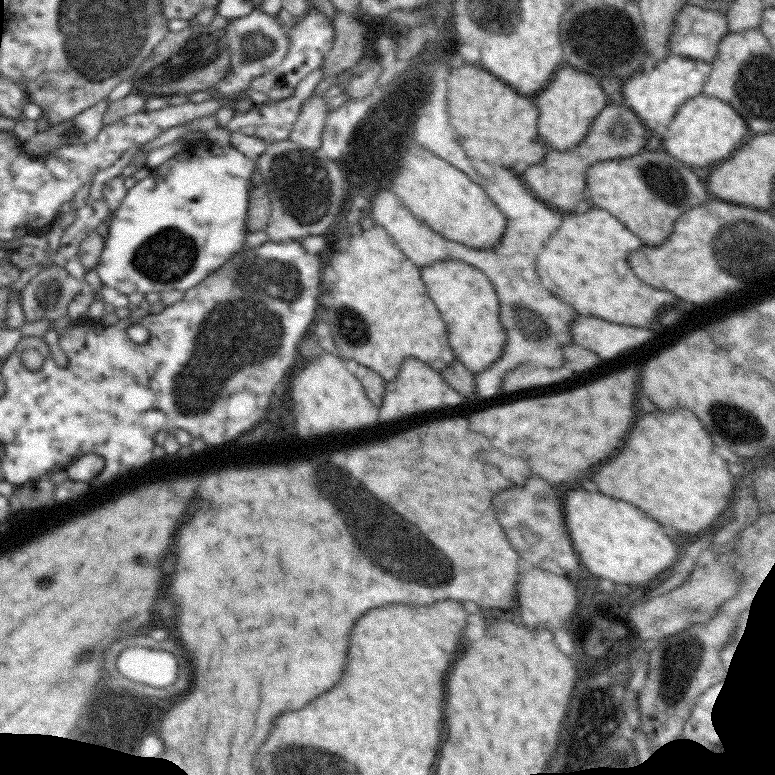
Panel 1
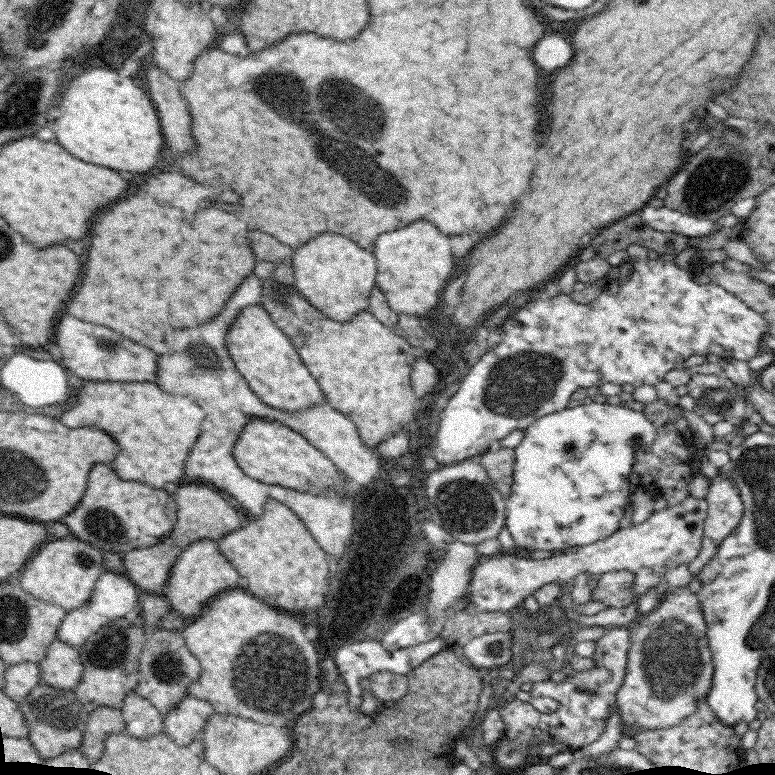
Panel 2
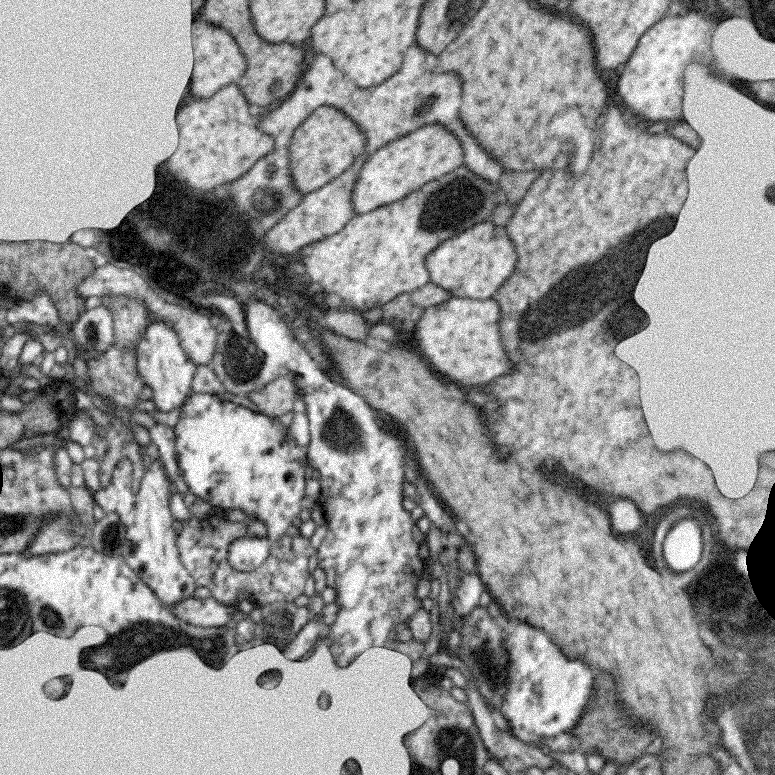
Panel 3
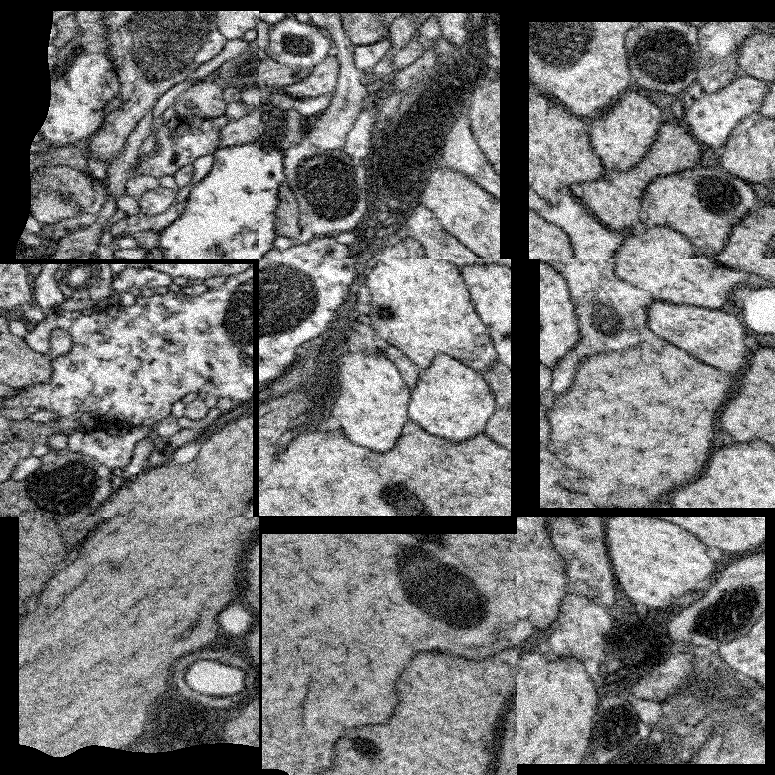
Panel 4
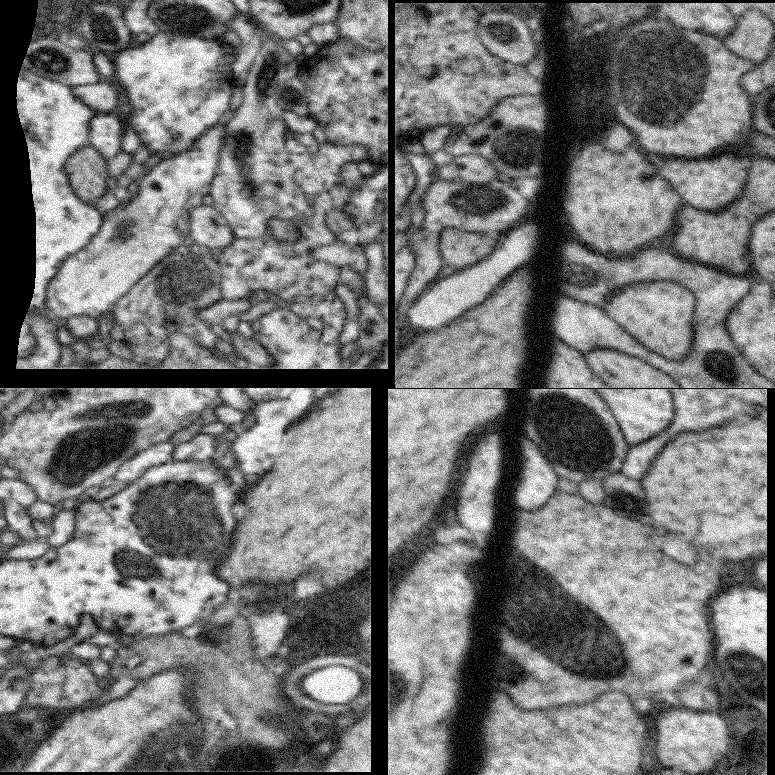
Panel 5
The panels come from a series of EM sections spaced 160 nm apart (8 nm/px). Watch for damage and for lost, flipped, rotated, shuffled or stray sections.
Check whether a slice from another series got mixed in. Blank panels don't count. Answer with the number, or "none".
none

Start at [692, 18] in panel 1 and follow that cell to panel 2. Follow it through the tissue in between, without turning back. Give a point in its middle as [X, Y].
[63, 669]

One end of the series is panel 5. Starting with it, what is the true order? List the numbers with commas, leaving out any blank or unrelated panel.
5, 3, 2, 4, 1

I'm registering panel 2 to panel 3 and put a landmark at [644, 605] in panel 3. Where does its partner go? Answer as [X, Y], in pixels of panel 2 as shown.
[609, 52]

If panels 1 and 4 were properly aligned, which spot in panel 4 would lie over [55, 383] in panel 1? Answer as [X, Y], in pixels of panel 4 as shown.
[79, 362]

